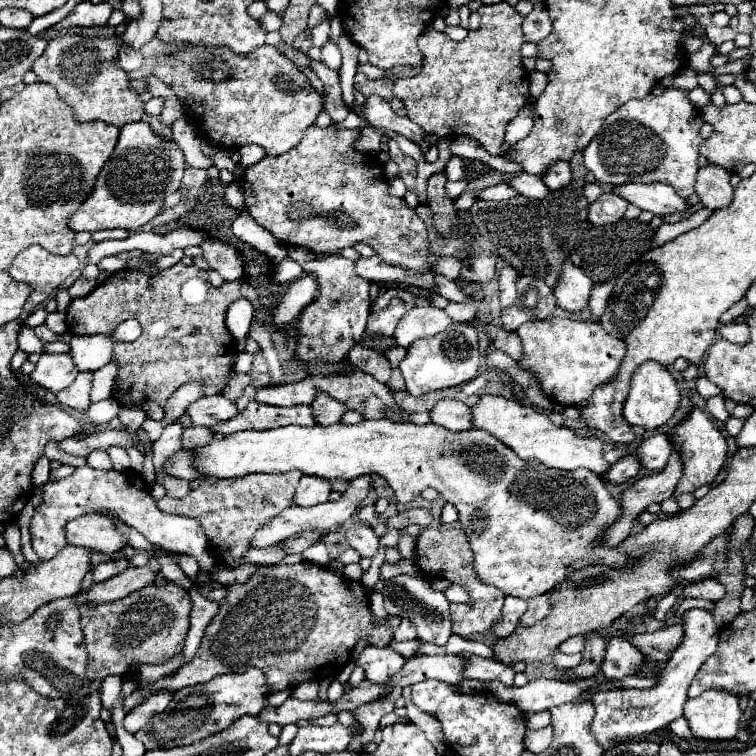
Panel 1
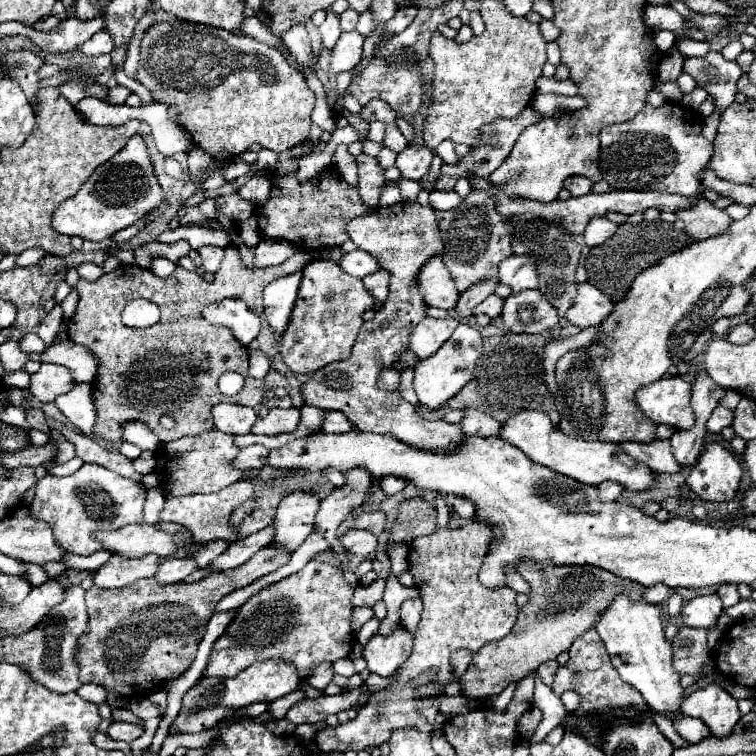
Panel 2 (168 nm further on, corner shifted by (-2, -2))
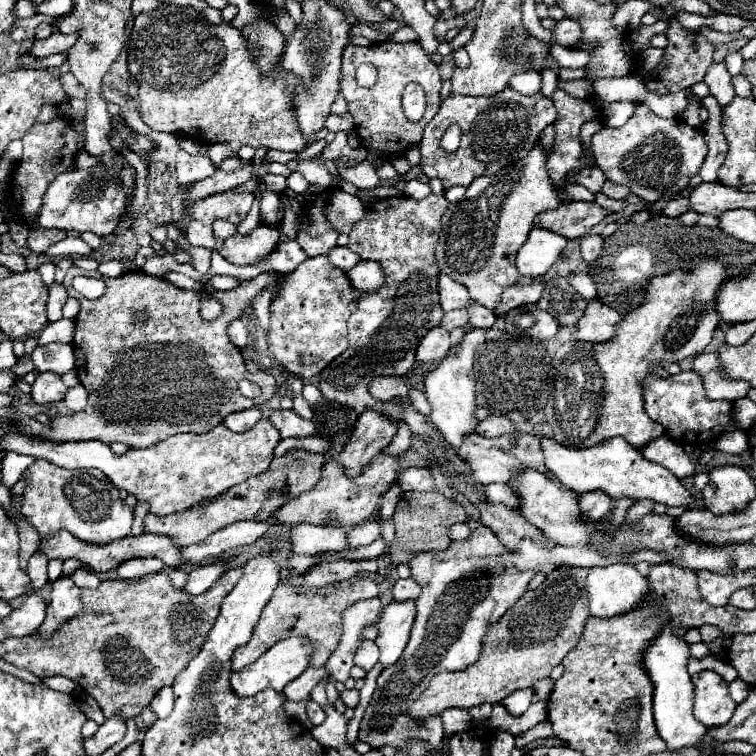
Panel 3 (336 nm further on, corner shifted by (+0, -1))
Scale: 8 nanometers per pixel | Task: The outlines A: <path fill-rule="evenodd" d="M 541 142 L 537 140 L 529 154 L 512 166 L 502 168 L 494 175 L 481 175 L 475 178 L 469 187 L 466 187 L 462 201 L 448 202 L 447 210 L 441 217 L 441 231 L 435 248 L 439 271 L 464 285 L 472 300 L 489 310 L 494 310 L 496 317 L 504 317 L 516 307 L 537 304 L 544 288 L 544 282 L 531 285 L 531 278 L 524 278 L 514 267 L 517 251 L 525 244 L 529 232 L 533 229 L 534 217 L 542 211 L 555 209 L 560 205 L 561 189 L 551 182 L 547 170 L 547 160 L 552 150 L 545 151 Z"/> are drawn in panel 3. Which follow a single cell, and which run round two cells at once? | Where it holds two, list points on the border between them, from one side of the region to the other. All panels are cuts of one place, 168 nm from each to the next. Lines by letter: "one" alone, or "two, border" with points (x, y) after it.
A: two, border (529, 284), (514, 283), (508, 285), (500, 293), (495, 310)

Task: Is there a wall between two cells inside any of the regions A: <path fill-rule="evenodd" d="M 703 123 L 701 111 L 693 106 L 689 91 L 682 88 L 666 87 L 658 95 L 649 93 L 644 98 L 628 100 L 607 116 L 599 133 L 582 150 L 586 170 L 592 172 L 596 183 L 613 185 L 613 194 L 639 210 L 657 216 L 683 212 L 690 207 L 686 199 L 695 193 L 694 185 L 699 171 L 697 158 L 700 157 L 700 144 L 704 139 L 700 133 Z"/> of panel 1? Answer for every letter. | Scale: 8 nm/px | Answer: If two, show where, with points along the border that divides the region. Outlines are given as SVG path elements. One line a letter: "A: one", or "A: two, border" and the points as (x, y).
A: two, border (613, 185), (623, 184), (626, 181), (663, 182), (685, 199)

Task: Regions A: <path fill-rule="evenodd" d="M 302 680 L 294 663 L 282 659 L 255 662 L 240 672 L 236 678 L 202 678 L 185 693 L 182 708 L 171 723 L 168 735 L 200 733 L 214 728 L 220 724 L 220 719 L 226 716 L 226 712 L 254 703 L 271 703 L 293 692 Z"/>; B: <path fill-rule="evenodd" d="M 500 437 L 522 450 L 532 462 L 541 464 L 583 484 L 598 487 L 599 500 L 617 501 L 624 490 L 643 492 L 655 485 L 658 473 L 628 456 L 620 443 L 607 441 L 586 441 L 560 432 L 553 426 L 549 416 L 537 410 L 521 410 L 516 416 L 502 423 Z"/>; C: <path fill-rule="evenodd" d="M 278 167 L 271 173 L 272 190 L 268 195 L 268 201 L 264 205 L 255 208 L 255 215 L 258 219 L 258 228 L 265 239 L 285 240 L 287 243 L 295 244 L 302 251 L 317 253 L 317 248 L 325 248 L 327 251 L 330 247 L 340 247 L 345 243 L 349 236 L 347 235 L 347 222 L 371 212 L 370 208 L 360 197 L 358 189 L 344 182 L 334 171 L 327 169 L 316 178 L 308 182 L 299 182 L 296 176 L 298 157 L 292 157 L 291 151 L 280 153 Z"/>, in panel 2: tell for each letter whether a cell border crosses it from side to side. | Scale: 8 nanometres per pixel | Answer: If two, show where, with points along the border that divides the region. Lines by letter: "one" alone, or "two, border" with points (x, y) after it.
A: one
B: two, border (597, 486), (606, 479), (609, 479), (616, 481), (624, 489)
C: one

